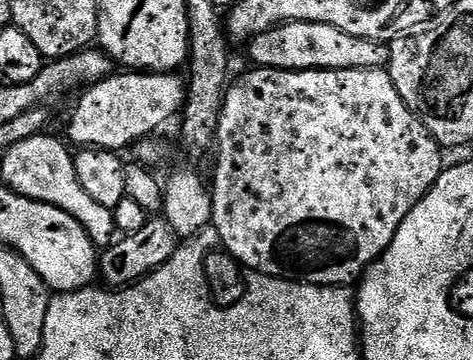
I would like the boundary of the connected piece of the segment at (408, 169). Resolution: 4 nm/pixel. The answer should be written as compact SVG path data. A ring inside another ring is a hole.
M255 67L248 75L228 86L219 114L219 128L215 134L217 152L215 179L210 184L213 201L213 231L219 234L222 250L228 251L248 272L272 275L275 279L289 279L297 283L316 283L322 287L351 285L382 255L393 241L401 221L429 193L437 177L445 169L444 152L427 127L405 105L401 93L393 85L386 70L373 71L275 71L272 67Z

